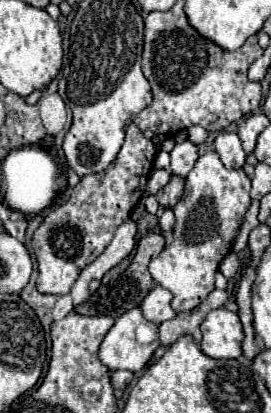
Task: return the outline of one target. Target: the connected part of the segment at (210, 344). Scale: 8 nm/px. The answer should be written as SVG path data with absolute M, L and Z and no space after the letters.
M227 309L209 311L201 323L201 351L213 359L239 359L243 329L237 313Z

